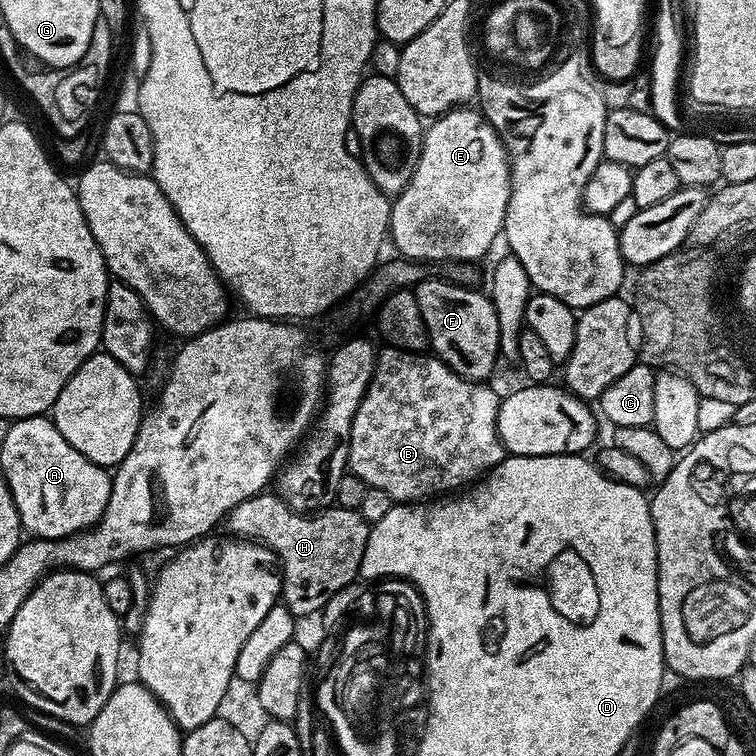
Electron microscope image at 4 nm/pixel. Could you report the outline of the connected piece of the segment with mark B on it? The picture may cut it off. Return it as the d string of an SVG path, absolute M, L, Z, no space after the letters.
M388 346L376 357L376 372L372 375L370 386L358 406L352 419L352 434L348 437L348 468L351 475L362 478L369 488L386 490L394 502L424 502L441 494L452 494L473 482L479 481L495 464L501 464L505 458L504 444L498 434L498 410L501 397L484 382L462 378L454 370L450 370L435 355L417 354L395 346Z

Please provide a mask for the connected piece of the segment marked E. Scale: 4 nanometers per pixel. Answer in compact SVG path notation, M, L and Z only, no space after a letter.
M475 107L452 108L427 125L418 166L414 166L414 174L407 186L391 201L391 243L395 251L407 260L427 261L437 266L443 265L443 260L480 262L491 250L492 243L501 239L511 189L508 151L494 125Z

